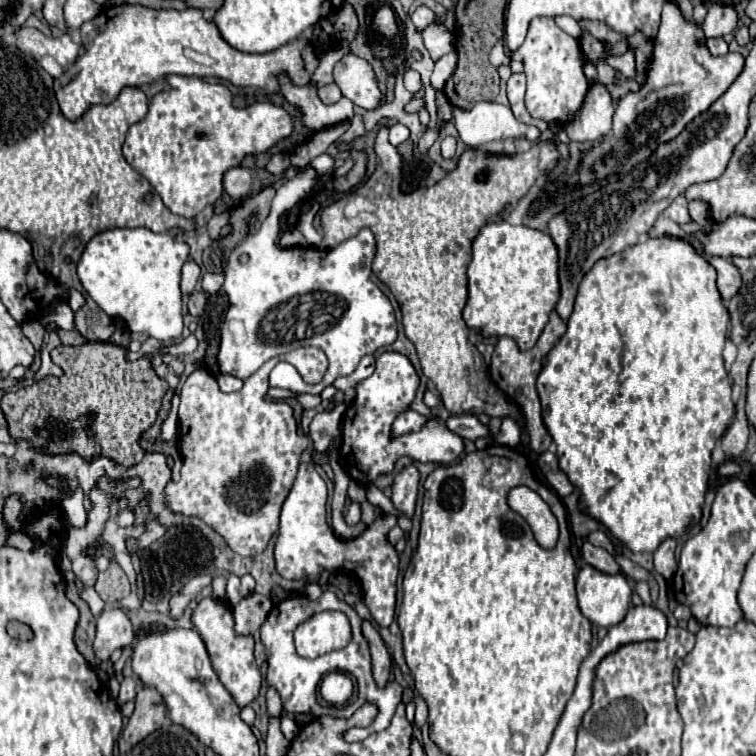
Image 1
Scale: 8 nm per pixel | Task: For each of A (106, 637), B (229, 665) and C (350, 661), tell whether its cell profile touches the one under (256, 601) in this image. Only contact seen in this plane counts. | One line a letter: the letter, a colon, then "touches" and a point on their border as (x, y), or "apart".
A: apart
B: touches (235, 629)
C: touches (265, 619)

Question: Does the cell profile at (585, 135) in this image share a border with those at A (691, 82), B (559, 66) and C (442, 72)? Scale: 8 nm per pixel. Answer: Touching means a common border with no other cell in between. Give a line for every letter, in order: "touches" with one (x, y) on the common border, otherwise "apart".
A: touches (612, 118)
B: touches (580, 106)
C: apart

